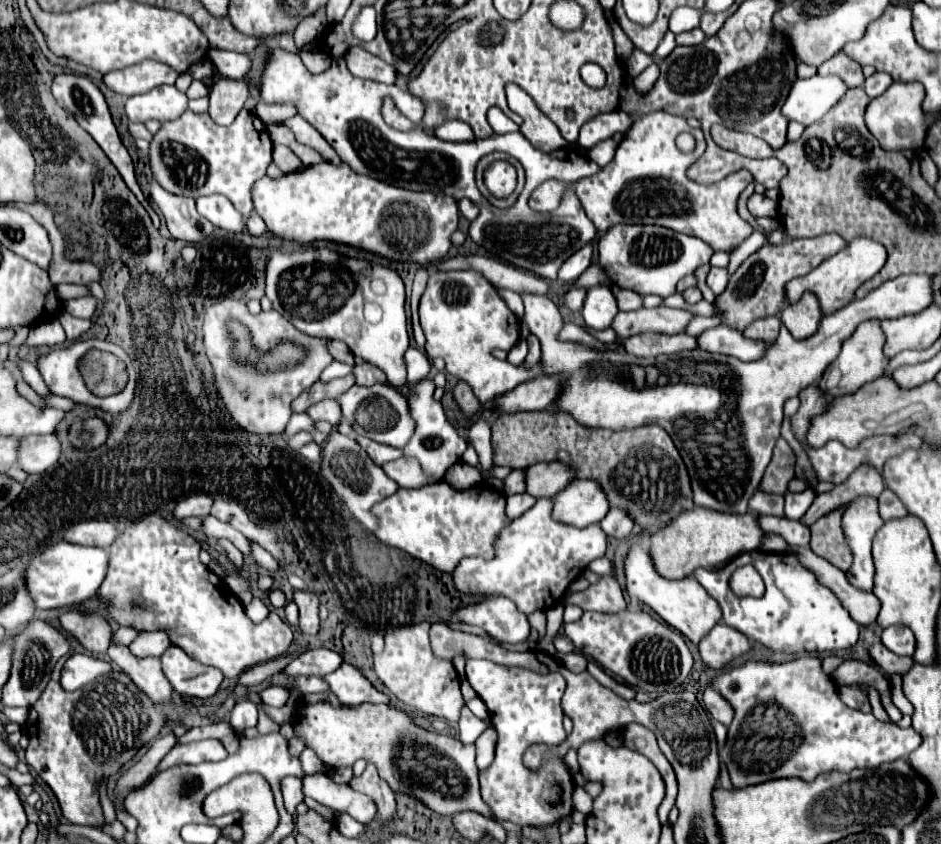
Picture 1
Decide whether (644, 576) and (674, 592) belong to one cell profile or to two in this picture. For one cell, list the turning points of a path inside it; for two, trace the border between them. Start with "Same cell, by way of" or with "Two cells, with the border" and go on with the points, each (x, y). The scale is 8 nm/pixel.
Same cell, by way of (658, 586)

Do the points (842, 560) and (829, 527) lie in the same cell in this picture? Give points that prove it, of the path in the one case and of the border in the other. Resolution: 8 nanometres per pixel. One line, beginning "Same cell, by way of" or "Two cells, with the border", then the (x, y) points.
Same cell, by way of (833, 545)

